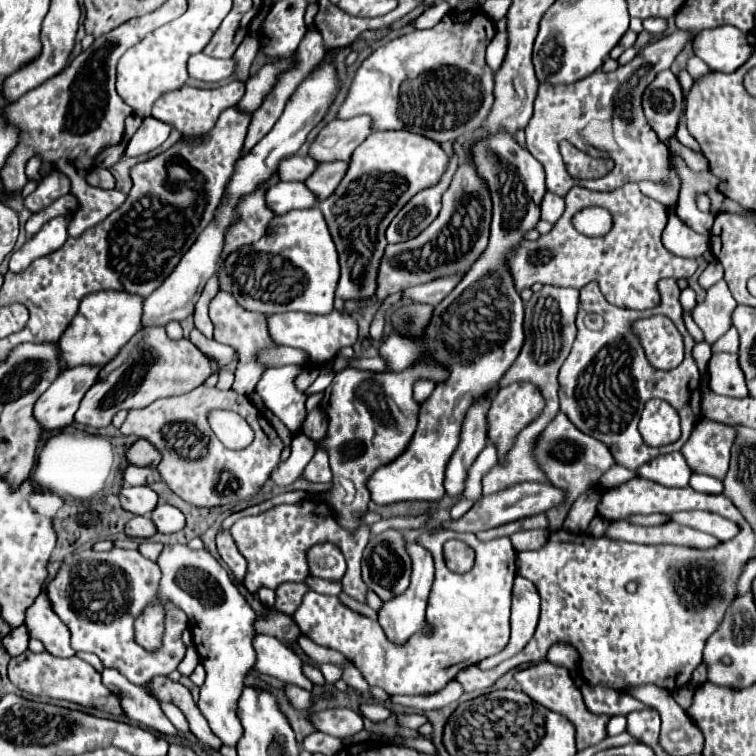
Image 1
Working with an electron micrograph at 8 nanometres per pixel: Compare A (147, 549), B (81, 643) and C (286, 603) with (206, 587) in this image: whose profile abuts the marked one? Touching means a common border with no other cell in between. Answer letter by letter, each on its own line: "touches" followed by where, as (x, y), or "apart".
A: touches (160, 554)
B: touches (170, 601)
C: apart

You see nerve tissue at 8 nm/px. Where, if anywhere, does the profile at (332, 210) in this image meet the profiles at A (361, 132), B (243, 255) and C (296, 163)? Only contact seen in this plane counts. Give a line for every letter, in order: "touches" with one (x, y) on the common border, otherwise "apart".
A: touches (359, 144)
B: touches (334, 245)
C: apart

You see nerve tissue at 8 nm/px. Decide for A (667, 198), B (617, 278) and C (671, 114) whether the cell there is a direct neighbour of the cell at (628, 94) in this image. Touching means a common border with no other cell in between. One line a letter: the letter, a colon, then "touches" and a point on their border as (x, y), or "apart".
A: touches (654, 180)
B: touches (606, 190)
C: touches (643, 111)

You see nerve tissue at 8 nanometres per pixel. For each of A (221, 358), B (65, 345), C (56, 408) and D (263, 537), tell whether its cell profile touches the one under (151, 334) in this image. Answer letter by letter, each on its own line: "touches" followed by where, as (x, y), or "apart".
A: touches (198, 348)
B: touches (121, 348)
C: touches (85, 394)
D: apart

